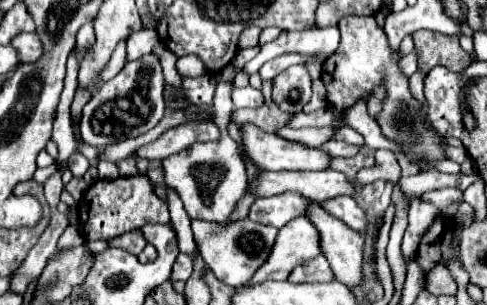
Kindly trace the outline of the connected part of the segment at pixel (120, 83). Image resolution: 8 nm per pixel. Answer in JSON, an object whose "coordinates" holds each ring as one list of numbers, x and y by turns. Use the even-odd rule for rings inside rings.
{"coordinates":[[146,54,138,60,128,62,122,68,122,72,116,78,104,82,102,88,84,106,82,122,80,122,82,140,90,146,104,148,108,144,126,138,136,138,148,132,164,116,162,92,164,92,164,74,156,54]]}

